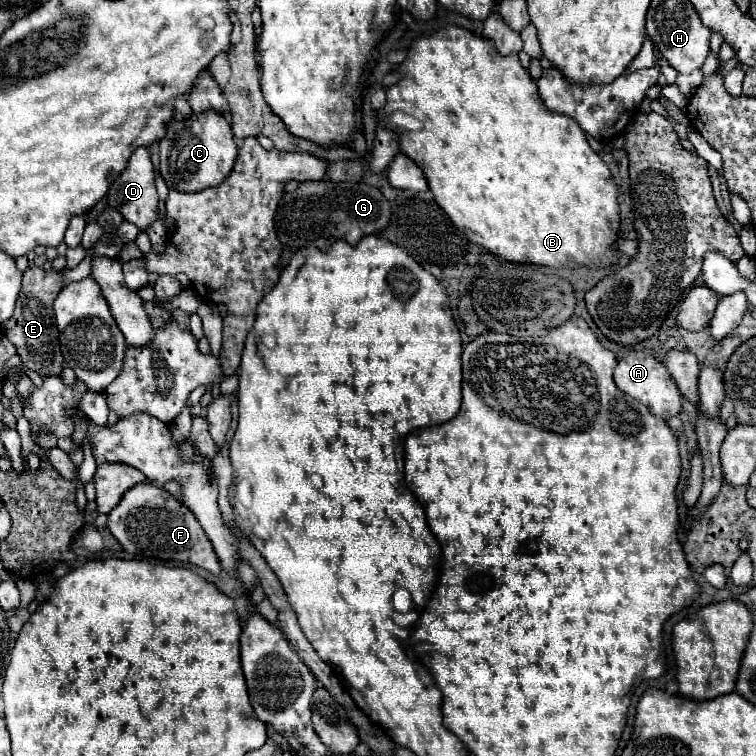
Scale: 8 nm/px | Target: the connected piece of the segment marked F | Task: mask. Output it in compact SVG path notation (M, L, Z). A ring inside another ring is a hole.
M144 481L140 485L130 487L118 507L108 513L106 527L130 555L192 563L214 575L222 571L216 551L208 535L202 531L202 525L198 523L196 515L164 487L158 487L152 481Z

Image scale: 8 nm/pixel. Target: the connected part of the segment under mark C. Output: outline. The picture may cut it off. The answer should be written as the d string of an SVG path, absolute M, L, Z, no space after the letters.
M206 111L206 115L192 113L182 119L174 117L166 127L166 135L160 139L160 175L172 189L200 191L218 185L230 173L236 153L238 147L230 123L218 111Z

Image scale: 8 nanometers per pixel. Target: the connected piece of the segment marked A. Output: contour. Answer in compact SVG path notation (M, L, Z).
M630 349L618 361L618 365L614 369L614 381L616 381L620 391L628 393L630 397L634 397L642 405L646 405L652 415L662 417L664 421L680 415L680 411L682 411L682 393L680 393L678 385L674 383L670 371L660 361L656 361L650 353L646 353L646 351Z

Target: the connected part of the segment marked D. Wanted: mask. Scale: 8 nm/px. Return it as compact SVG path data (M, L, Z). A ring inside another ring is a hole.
M136 147L126 169L112 181L108 195L106 195L110 207L118 209L124 219L128 219L130 223L134 223L140 231L144 231L158 215L158 195L156 195L156 187L154 187L154 167L150 161L150 153L146 147Z

